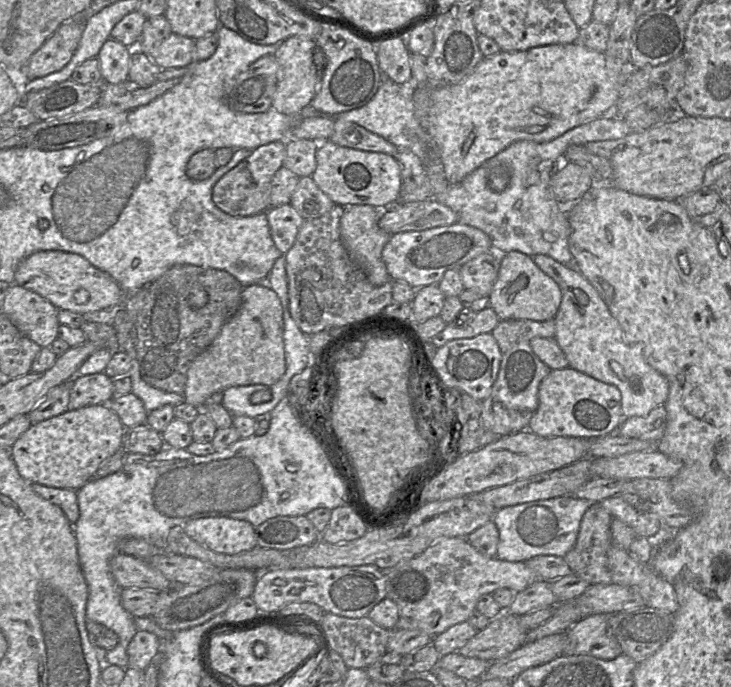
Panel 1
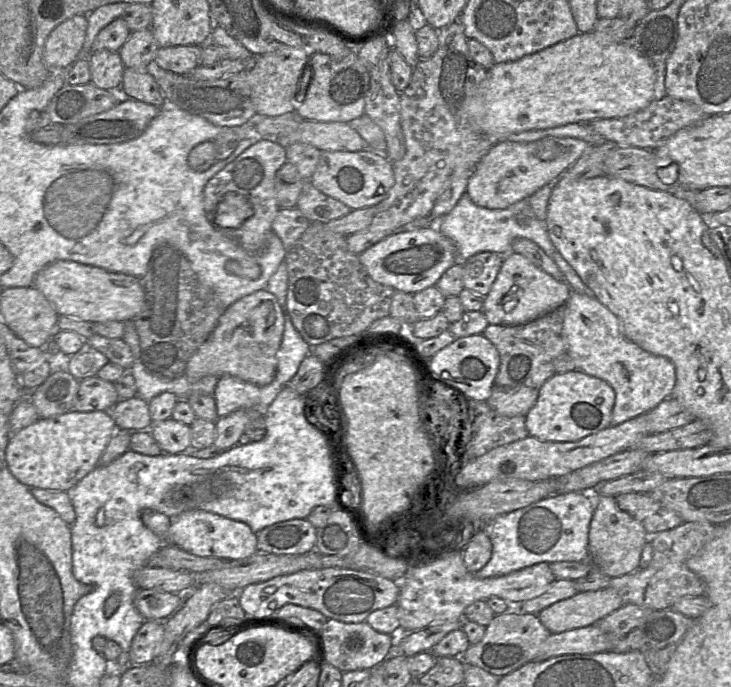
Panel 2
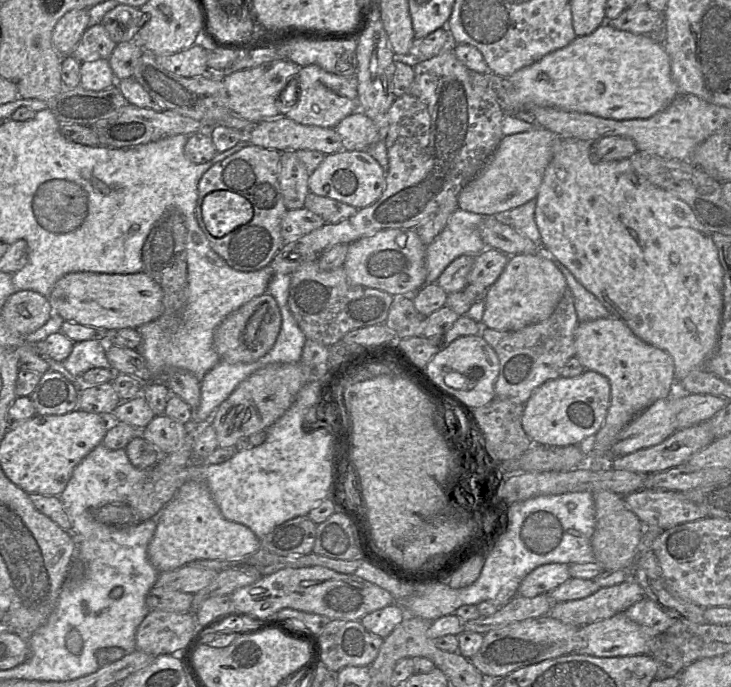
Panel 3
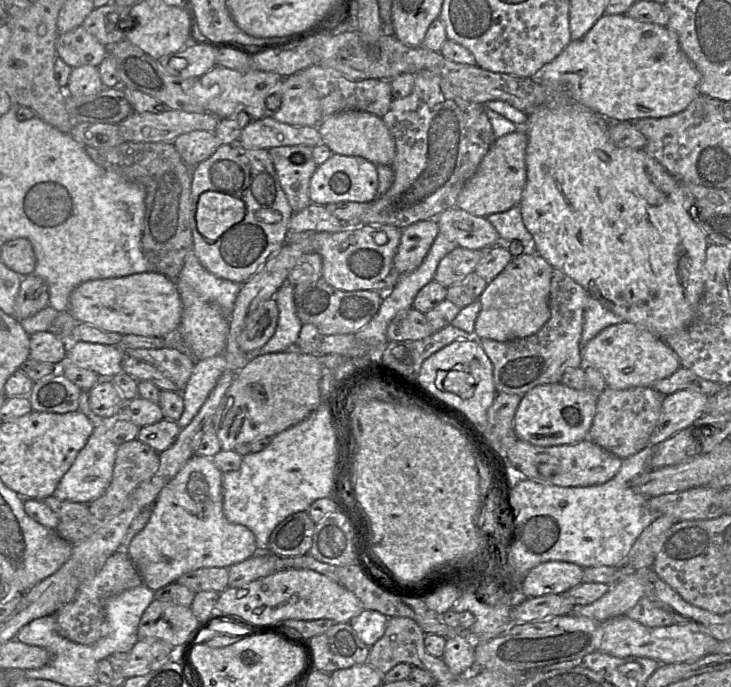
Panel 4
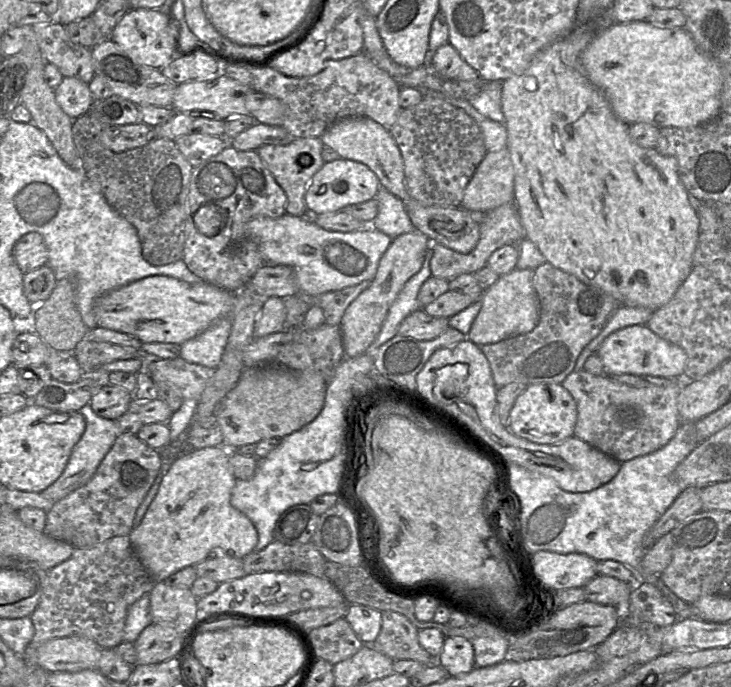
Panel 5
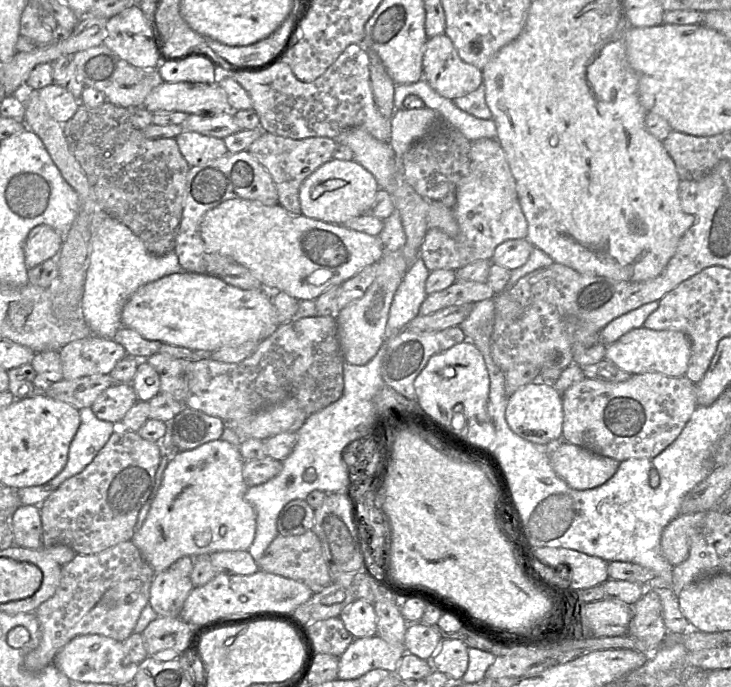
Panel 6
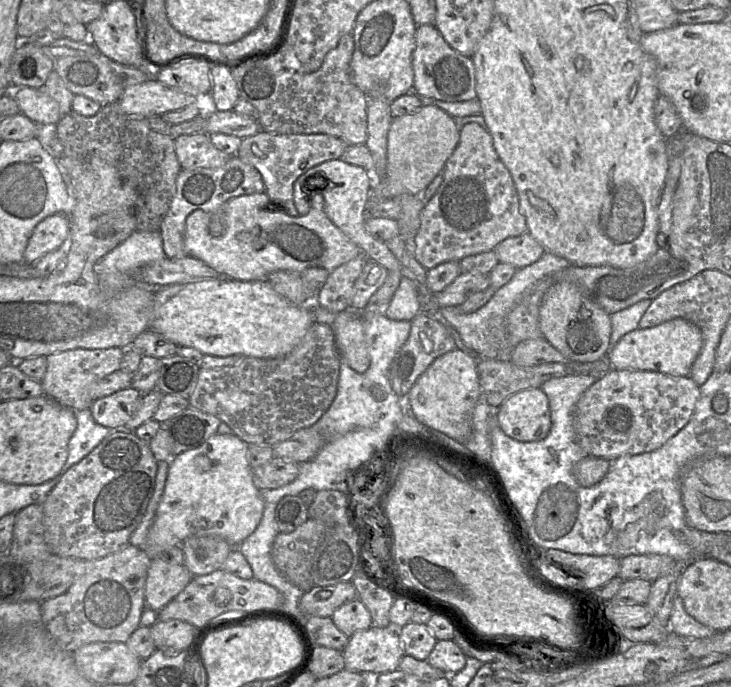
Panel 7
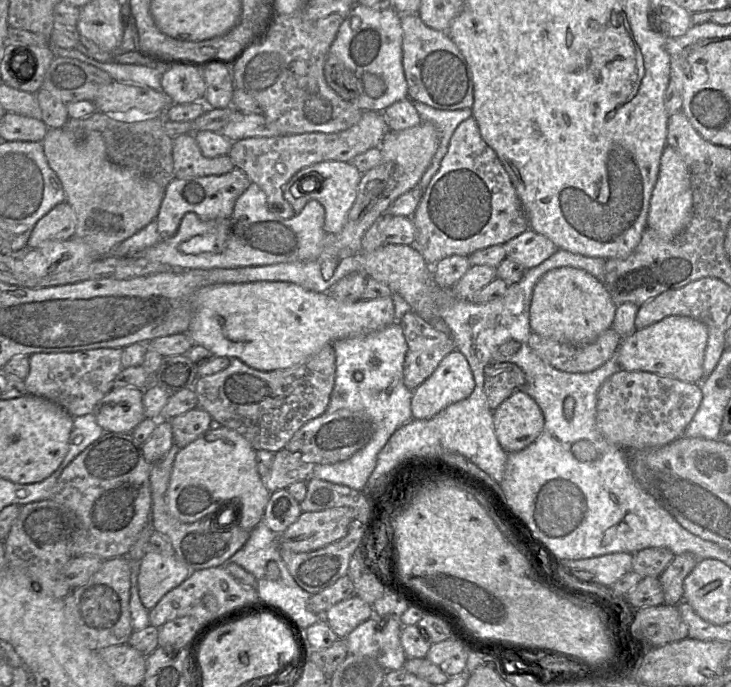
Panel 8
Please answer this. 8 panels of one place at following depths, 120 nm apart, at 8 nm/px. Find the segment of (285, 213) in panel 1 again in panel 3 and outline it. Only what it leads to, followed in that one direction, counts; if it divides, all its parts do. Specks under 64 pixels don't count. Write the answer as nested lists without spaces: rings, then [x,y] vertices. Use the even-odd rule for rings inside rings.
[[[305,207],[287,210],[281,222],[283,243],[292,242],[322,227],[324,224],[325,221],[319,215]]]

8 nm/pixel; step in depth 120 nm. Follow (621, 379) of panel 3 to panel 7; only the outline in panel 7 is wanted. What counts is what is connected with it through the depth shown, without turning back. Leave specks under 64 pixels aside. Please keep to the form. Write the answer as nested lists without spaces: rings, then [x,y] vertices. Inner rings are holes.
[[[675,318],[651,328],[637,328],[625,334],[617,344],[611,345],[606,356],[616,370],[658,371],[670,376],[688,376],[702,344],[702,333],[697,325]]]

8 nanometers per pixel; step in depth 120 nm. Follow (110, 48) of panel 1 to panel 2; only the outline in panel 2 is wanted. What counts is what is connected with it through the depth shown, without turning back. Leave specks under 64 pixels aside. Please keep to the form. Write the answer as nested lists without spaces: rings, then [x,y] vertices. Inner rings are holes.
[[[102,49],[87,57],[90,64],[90,83],[101,89],[120,92],[125,67],[119,52]]]

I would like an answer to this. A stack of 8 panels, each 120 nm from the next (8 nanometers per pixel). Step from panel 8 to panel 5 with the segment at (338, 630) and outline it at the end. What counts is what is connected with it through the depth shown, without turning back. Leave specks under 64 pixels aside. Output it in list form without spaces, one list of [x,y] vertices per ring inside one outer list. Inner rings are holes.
[[[350,604],[344,618],[363,644],[374,643],[381,629],[381,611],[364,605]]]

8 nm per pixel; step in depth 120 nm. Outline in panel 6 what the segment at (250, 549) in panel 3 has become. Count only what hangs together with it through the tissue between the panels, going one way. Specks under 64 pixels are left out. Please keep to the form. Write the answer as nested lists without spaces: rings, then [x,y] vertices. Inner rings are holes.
[[[220,439],[174,453],[163,473],[161,486],[148,515],[131,539],[155,573],[168,570],[184,556],[195,558],[219,551],[248,551],[255,537],[256,513],[245,500],[248,486],[242,477],[243,466],[238,444]]]

